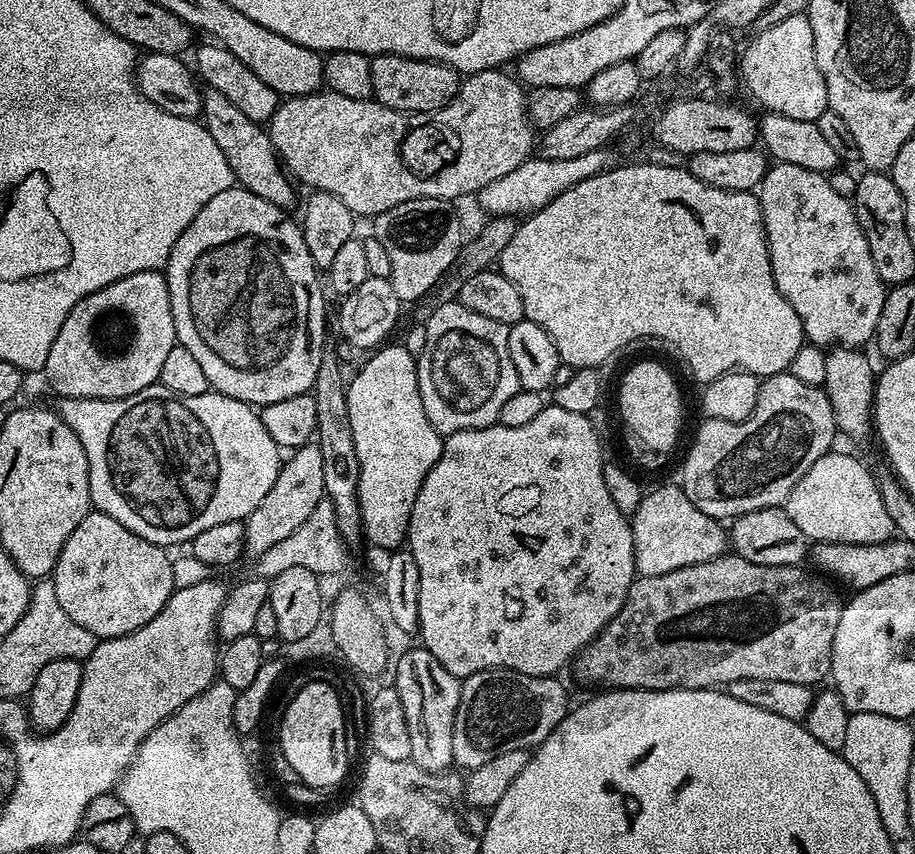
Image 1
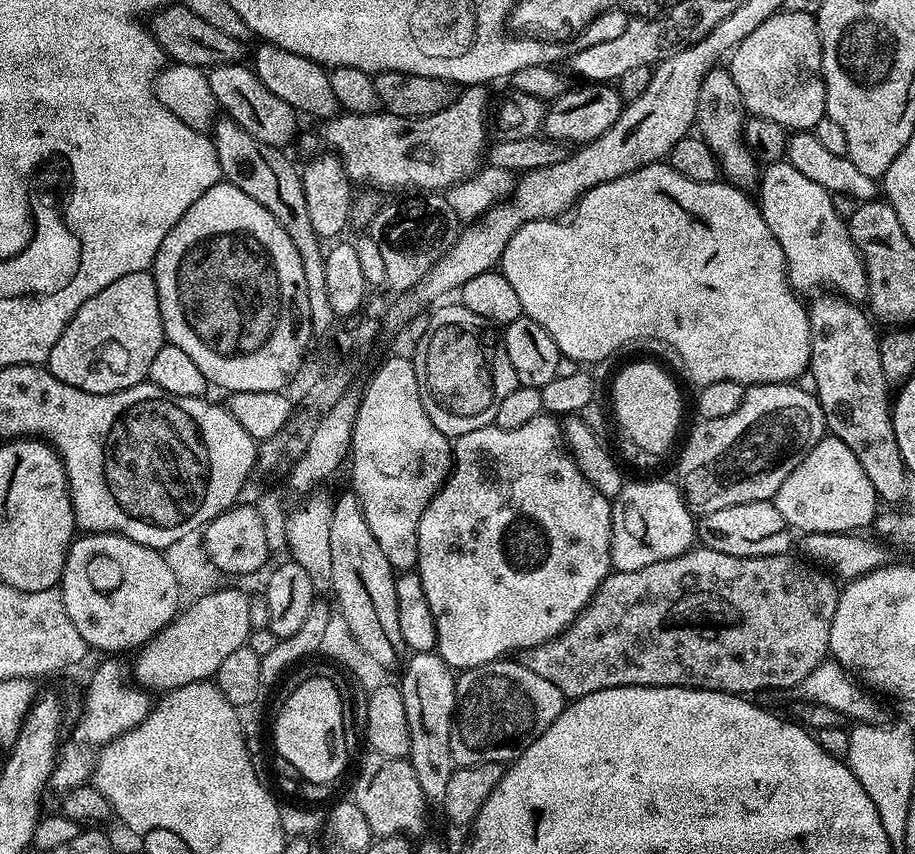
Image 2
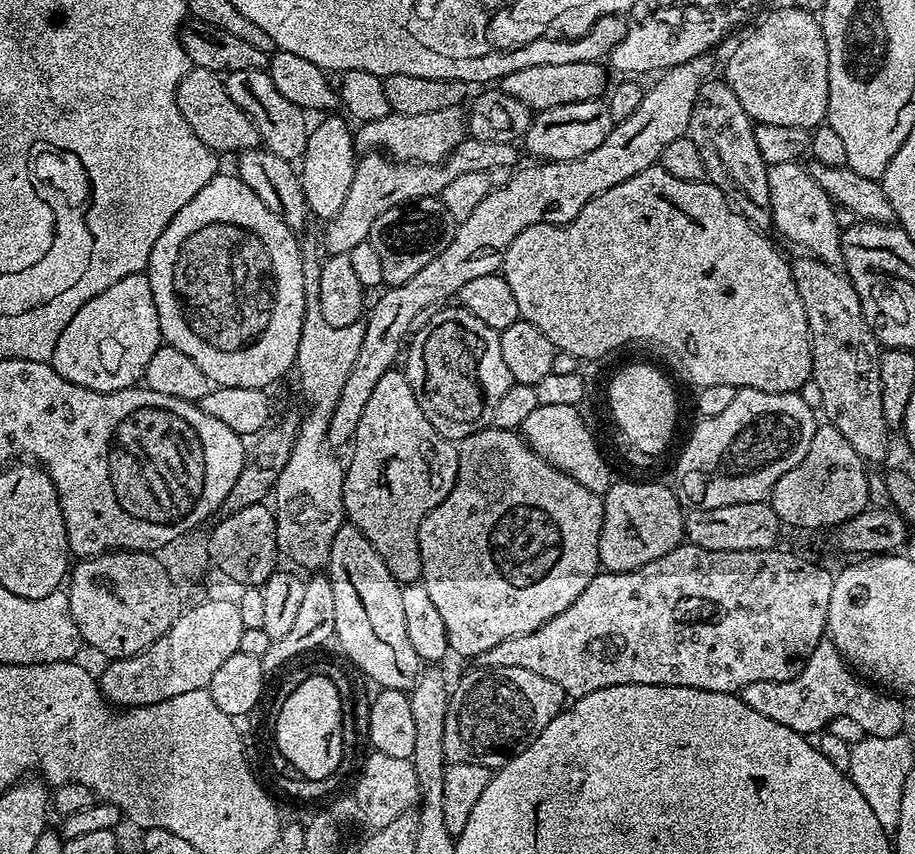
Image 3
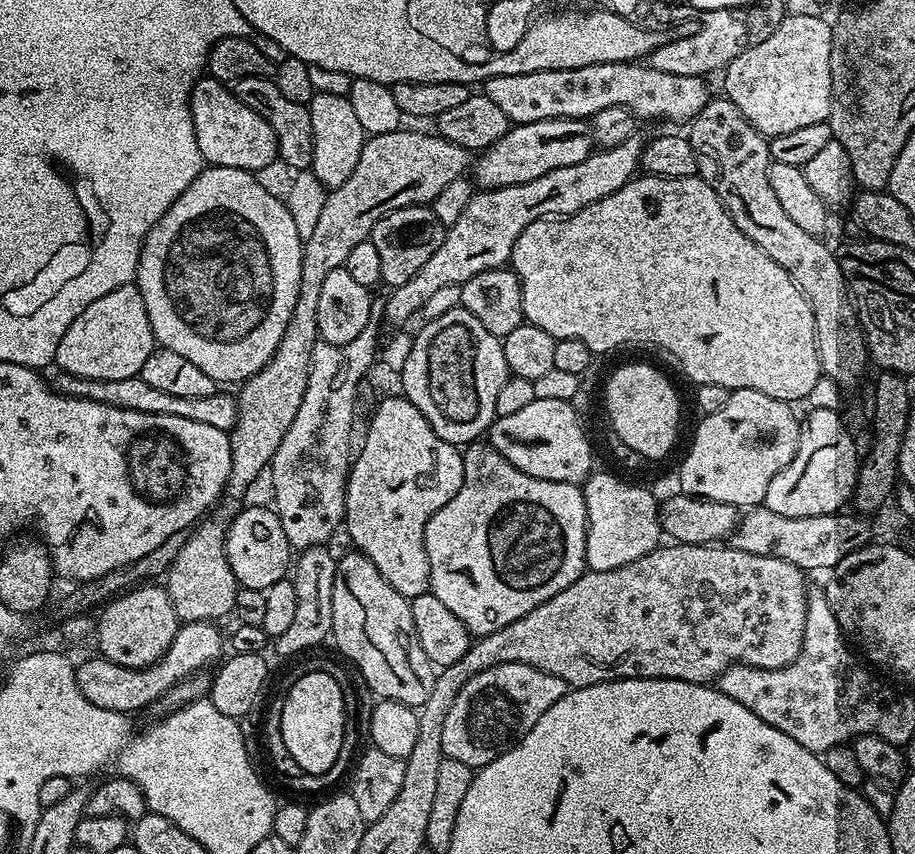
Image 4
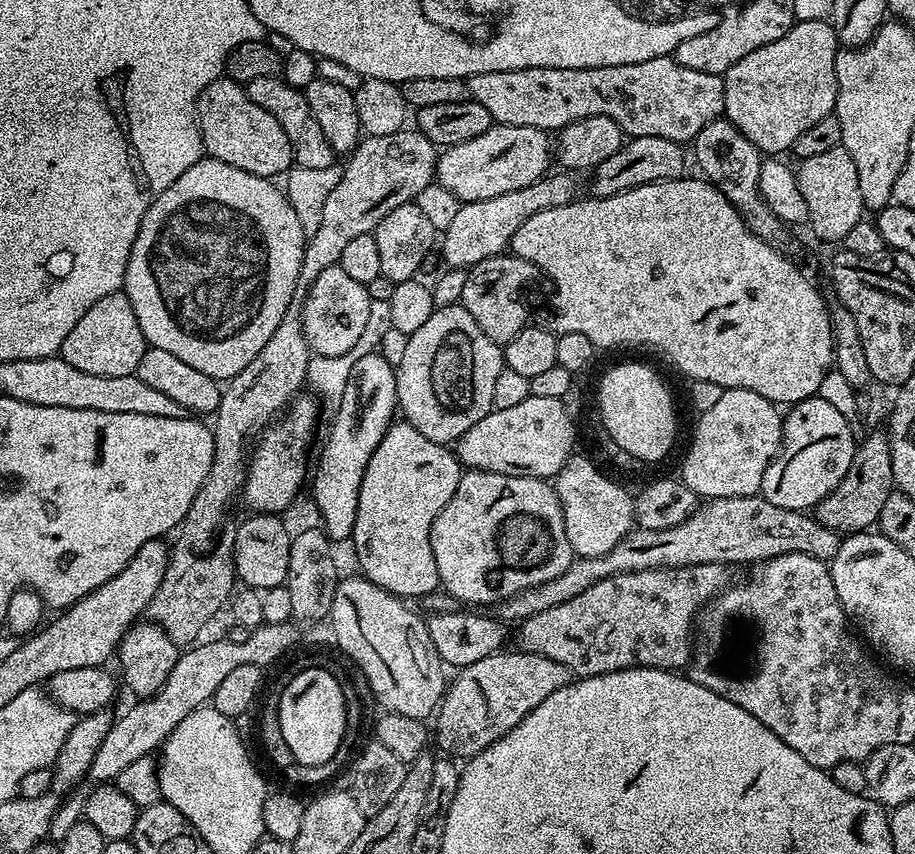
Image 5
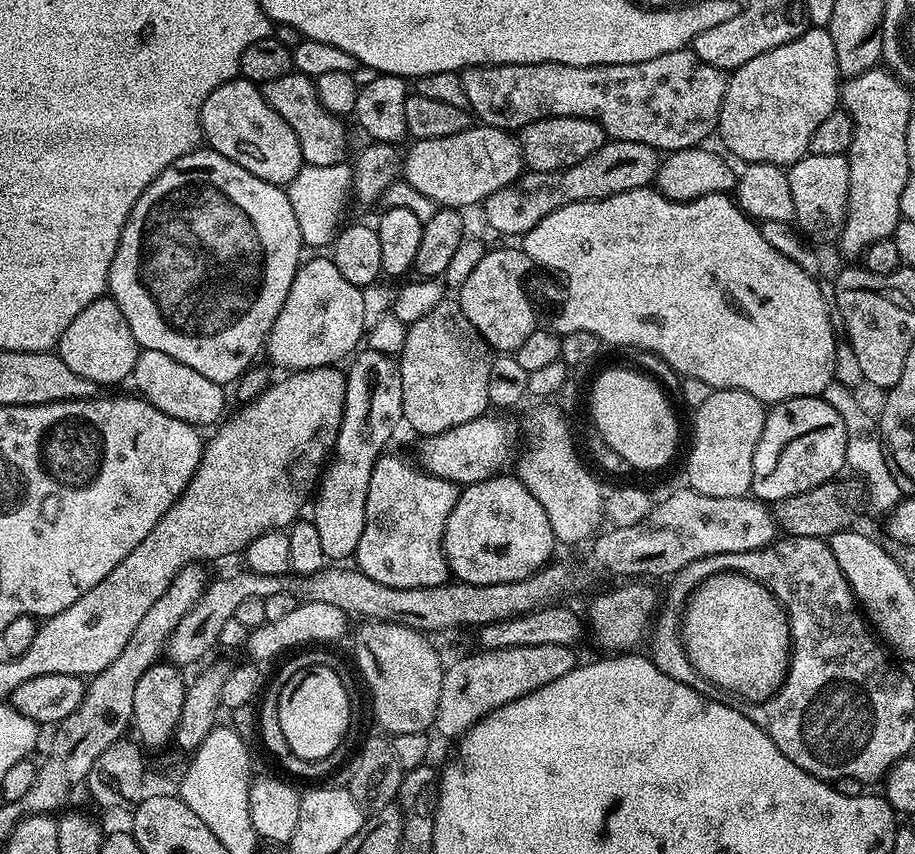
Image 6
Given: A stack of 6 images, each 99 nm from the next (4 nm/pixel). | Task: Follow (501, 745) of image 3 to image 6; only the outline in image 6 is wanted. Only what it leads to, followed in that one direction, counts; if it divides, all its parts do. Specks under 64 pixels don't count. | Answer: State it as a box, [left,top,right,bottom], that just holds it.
[434,644,578,737]

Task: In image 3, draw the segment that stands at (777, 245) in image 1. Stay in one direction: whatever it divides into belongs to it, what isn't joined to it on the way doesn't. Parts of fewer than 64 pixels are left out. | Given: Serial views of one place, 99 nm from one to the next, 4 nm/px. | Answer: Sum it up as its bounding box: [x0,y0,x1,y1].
[768,162,842,265]

